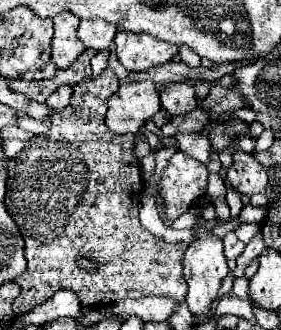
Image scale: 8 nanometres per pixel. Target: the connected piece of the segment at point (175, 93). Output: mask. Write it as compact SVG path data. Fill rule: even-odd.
M177 82L169 84L161 92L161 106L171 114L171 116L181 116L191 110L195 110L199 104L195 100L193 86L187 82Z

